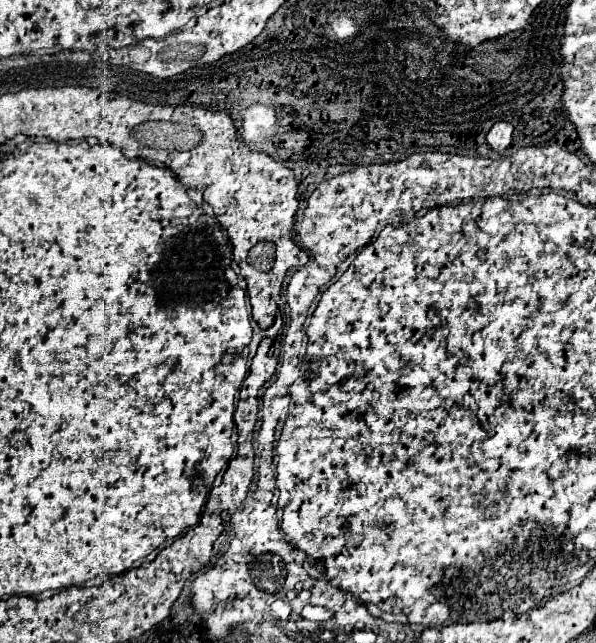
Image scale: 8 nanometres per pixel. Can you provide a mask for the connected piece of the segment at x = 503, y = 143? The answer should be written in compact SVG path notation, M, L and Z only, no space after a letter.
M508 122L494 124L492 130L488 132L486 140L488 140L488 144L490 144L490 148L494 152L504 154L510 148L510 144L512 144L512 124L508 124Z

